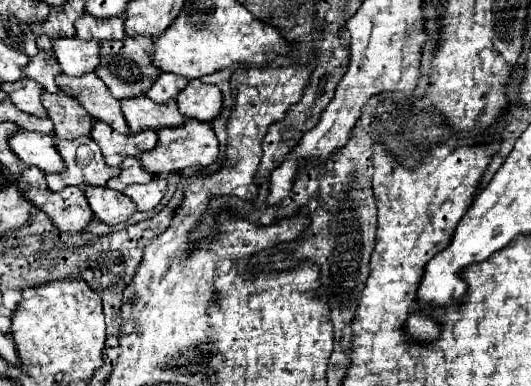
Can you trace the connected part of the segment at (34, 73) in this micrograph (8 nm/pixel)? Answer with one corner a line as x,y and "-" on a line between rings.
39,36
37,38
37,48
39,48
39,54
29,60
27,68
23,68
23,74
27,78
39,82
43,86
43,90
55,94
55,92
59,92
59,86
55,84
55,78
63,70
59,68
59,62
55,60
53,40
47,38
47,36

